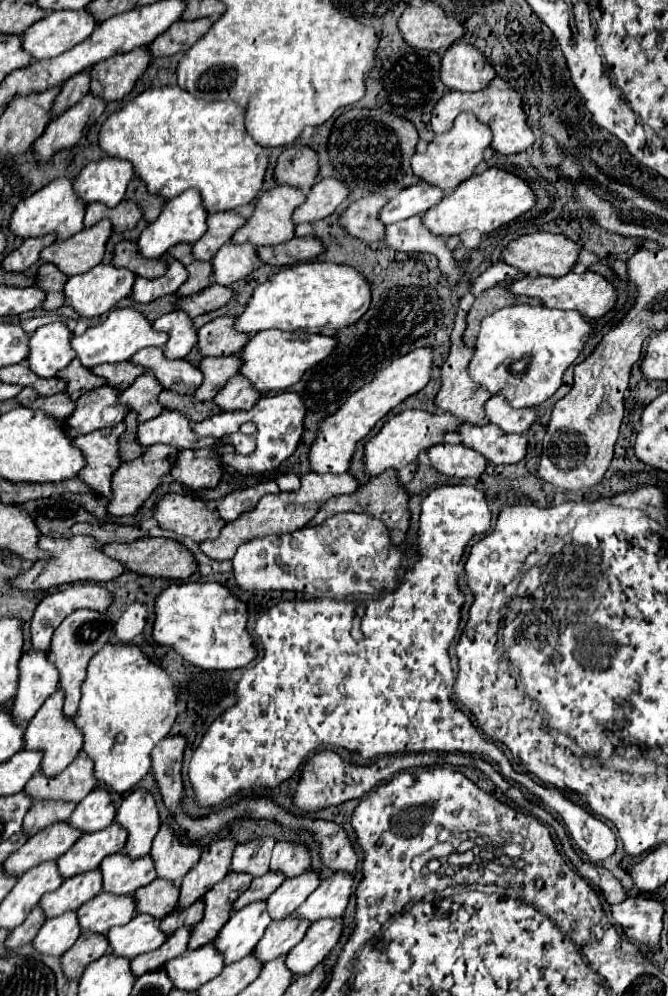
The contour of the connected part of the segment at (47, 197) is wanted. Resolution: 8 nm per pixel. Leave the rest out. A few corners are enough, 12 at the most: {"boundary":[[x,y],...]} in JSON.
{"boundary":[[58,178],[22,200],[8,228],[22,240],[82,230],[86,204]]}

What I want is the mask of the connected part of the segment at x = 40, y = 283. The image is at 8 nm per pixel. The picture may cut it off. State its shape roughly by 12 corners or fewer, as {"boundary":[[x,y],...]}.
{"boundary":[[42,264],[34,286],[44,290],[42,310],[64,304],[62,276],[54,264]]}

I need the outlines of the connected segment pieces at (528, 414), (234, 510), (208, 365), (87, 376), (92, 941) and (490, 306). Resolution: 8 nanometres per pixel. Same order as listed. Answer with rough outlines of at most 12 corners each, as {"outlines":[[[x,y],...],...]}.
{"outlines":[[[494,396],[484,404],[490,424],[506,434],[522,434],[536,414],[514,410]],[[274,480],[226,494],[216,512],[234,520],[264,494],[278,494]],[[238,356],[204,358],[194,402],[214,398],[238,374]],[[74,358],[58,378],[64,392],[76,400],[88,390],[104,386],[100,376]],[[86,936],[60,958],[68,980],[108,952],[106,936]],[[502,286],[482,292],[466,316],[464,344],[474,346],[482,318],[516,304]]]}

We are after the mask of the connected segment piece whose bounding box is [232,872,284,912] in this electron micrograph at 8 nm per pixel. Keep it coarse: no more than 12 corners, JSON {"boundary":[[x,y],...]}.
{"boundary":[[274,872],[252,880],[242,896],[234,902],[232,912],[266,900],[284,876]]}

